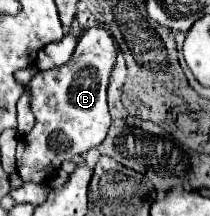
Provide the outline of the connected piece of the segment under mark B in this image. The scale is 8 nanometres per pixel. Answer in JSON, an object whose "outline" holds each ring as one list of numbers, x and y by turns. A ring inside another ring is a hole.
{"outline":[[92,27,82,33,76,49,74,49,72,59,66,65,62,65,58,69,50,69,50,71,38,71,31,79,30,105,32,105,32,113,36,117,36,125,28,135,20,137,16,149,17,166,23,169,23,174,20,174,20,177,22,179,33,177,33,180,32,178,23,179,24,182,46,183,46,181,50,181,50,177,60,169,62,161,72,161,72,159,80,157,82,153,86,153,88,149,98,147,104,141,108,127,110,127,106,89,108,89,110,69,114,67,114,61,116,61,114,39,110,37,110,33,106,29]]}

